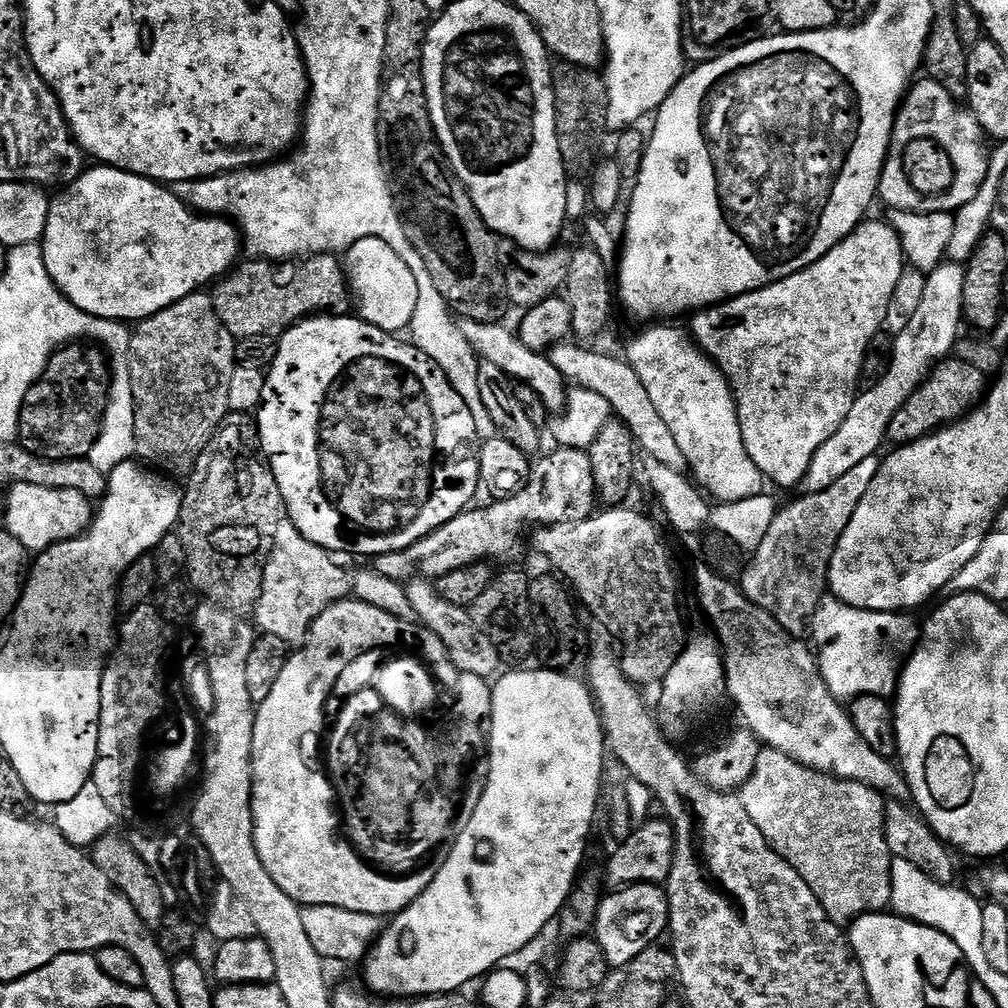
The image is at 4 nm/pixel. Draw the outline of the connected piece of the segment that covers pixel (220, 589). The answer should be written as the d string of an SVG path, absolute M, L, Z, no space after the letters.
M229 412L206 450L202 450L195 470L187 477L188 489L183 489L180 501L178 535L182 538L182 550L186 550L187 579L192 579L191 587L196 587L205 601L233 614L251 613L260 600L264 563L272 553L278 526L286 516L278 482L265 457L257 452L259 439L256 421L249 413Z

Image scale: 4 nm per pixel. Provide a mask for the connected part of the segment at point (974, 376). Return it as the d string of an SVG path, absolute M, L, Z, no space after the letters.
M957 358L941 360L920 388L914 390L914 394L910 394L902 410L894 414L888 427L887 443L892 446L903 446L918 442L937 428L961 419L985 395L985 392L986 376L977 367L966 365Z

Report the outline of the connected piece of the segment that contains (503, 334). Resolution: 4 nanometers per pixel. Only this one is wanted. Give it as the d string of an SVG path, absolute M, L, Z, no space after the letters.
M464 320L460 324L460 330L466 338L466 342L470 342L470 346L481 360L494 362L494 366L498 366L498 370L511 376L513 381L530 386L530 390L534 390L534 394L538 394L538 398L542 398L549 413L563 412L565 404L568 403L569 393L564 375L557 370L545 353L530 350L521 342L519 335L513 329L511 332L510 329L504 327L503 323L479 324L473 320Z

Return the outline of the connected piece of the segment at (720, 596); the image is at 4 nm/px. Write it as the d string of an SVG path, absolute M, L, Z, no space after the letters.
M724 576L716 580L714 632L724 658L728 696L736 703L737 710L744 715L744 720L748 723L745 725L756 735L756 739L761 745L776 748L782 754L794 758L802 766L827 772L830 776L837 776L839 780L862 782L881 794L887 794L893 801L907 801L910 793L903 771L889 757L874 754L874 750L870 750L870 746L862 742L845 705L830 694L820 673L820 665L816 663L813 649L807 643L804 645L803 639L784 631L783 626L769 612L754 606L754 602L746 599L739 587L733 581L731 584L729 580Z

